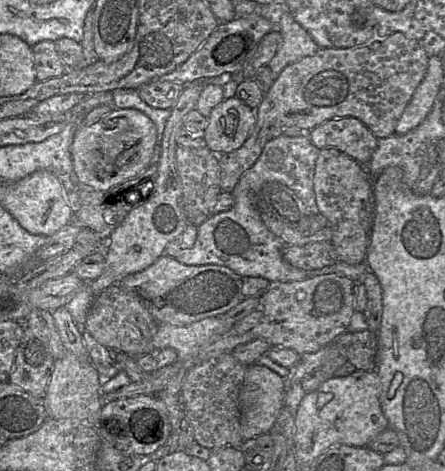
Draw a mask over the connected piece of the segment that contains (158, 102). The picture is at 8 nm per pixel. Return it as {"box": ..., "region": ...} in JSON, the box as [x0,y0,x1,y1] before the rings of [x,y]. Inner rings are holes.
{"box":[136,80,184,110],"region":[[[154,80],[139,86],[136,91],[141,100],[148,106],[170,110],[175,105],[184,85]]]}

